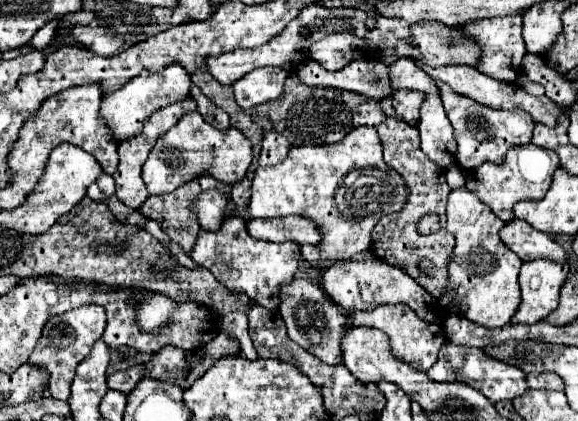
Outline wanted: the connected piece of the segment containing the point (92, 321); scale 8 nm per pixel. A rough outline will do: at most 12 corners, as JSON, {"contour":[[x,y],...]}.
{"contour":[[80,306],[46,322],[28,364],[70,398],[76,366],[102,338],[106,310]]}

